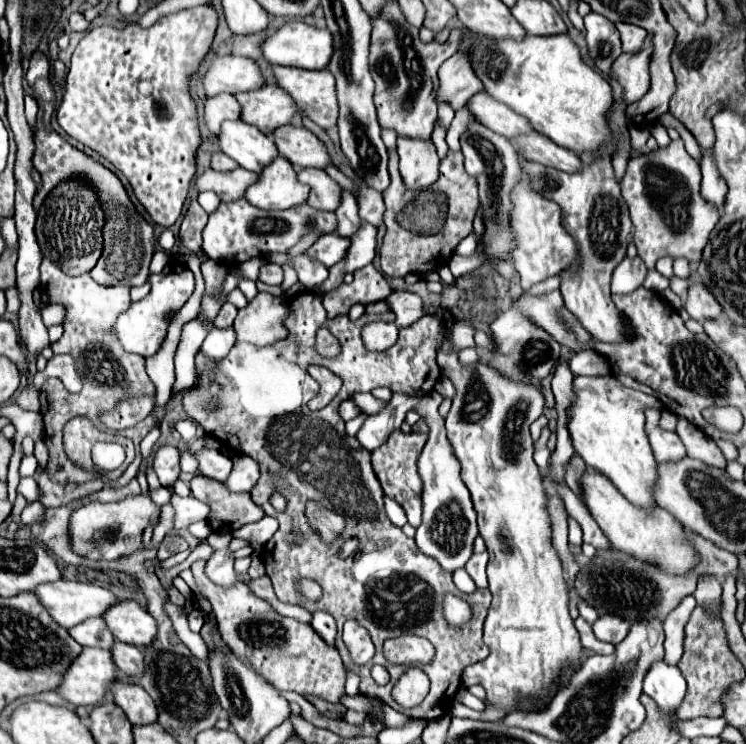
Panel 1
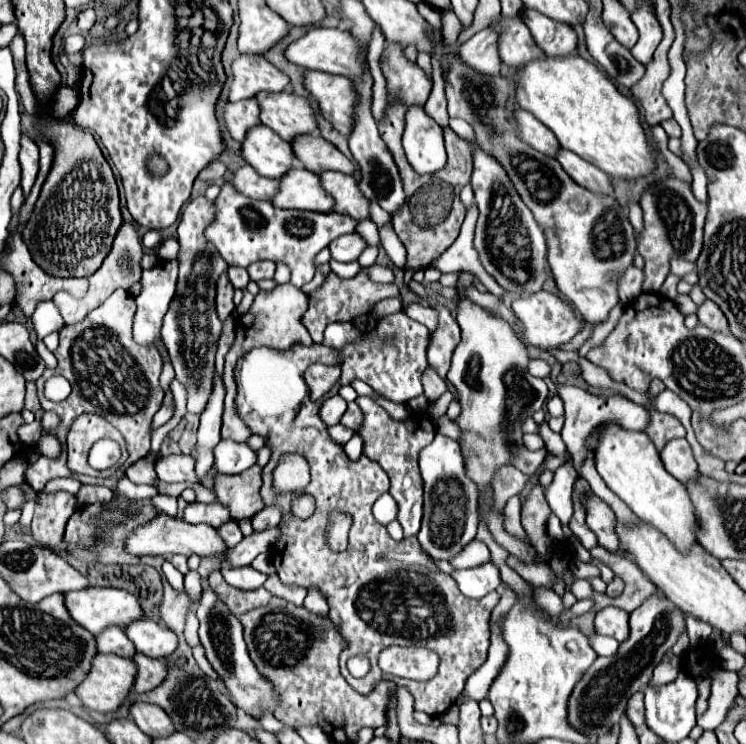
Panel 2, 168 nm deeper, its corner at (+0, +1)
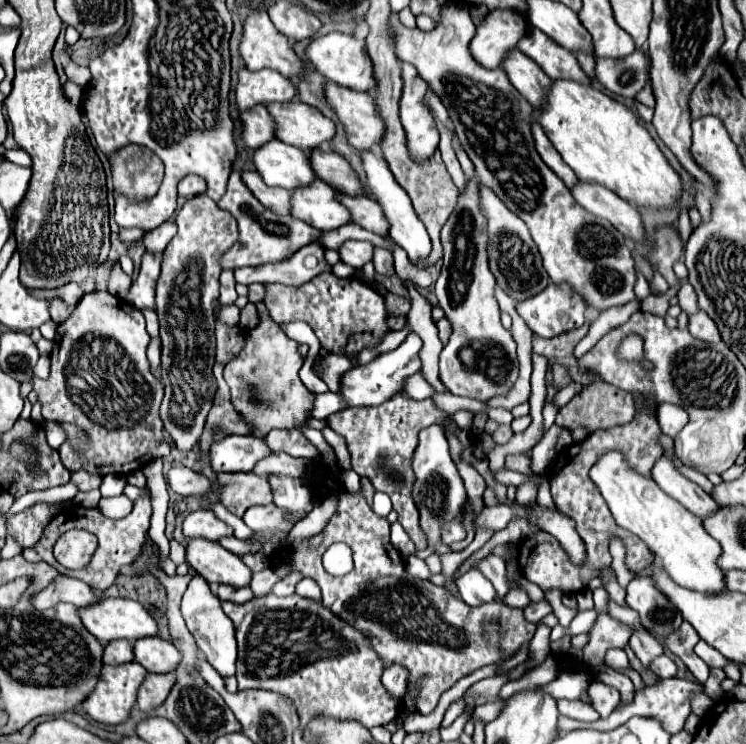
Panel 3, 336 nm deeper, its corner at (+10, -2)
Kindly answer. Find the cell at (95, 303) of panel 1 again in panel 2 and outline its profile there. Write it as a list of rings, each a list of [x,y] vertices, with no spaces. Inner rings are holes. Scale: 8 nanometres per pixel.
[[[115,290],[101,306],[91,310],[85,316],[83,322],[73,324],[73,326],[63,326],[59,330],[59,348],[55,350],[59,366],[55,370],[45,372],[39,378],[37,384],[39,384],[41,408],[43,410],[53,410],[61,418],[61,424],[57,428],[51,428],[49,432],[59,440],[62,450],[59,458],[41,456],[35,464],[31,464],[27,468],[25,480],[35,490],[41,490],[53,478],[75,476],[75,474],[69,474],[67,466],[63,465],[63,459],[67,459],[67,430],[69,430],[71,422],[79,414],[85,414],[85,412],[99,414],[107,422],[111,422],[115,428],[119,426],[119,432],[123,434],[123,438],[127,442],[129,460],[111,478],[101,480],[101,478],[81,476],[79,482],[83,482],[83,484],[105,484],[113,492],[117,492],[117,482],[121,480],[125,470],[131,464],[135,464],[139,458],[147,456],[147,452],[149,452],[151,418],[161,408],[161,402],[163,402],[163,392],[161,392],[161,386],[159,386],[159,376],[161,376],[163,370],[163,361],[155,348],[151,350],[151,348],[145,348],[145,346],[139,346],[139,344],[133,342],[133,338],[131,338],[133,314],[135,314],[135,300],[133,300],[133,296],[129,292],[125,292],[125,290]],[[123,346],[127,346],[127,350],[123,350]],[[135,362],[139,366],[135,366]],[[51,374],[53,376],[59,374],[59,376],[63,376],[63,378],[67,378],[71,382],[73,390],[63,402],[51,402],[51,400],[47,400],[43,396],[43,384],[45,384],[45,380]],[[81,406],[83,406],[83,410],[81,410]]]

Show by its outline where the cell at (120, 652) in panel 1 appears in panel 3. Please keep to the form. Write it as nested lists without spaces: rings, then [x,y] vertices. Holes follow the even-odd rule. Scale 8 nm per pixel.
[[[175,673],[147,675],[143,685],[139,687],[139,697],[137,697],[139,709],[143,713],[151,713],[153,709],[157,709],[157,705],[163,705],[165,697],[169,695],[169,689],[175,685],[175,681],[177,681]]]

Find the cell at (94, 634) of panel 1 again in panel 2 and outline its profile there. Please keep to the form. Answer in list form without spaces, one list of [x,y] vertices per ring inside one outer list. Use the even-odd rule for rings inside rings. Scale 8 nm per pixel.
[[[107,626],[103,634],[95,636],[95,642],[97,642],[97,652],[111,652],[123,658],[131,658],[135,654],[133,642],[123,634],[119,626]]]

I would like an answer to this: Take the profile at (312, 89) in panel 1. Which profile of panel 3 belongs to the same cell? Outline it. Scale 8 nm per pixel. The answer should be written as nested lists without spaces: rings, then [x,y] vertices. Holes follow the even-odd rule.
[[[325,83],[325,95],[339,115],[339,121],[347,131],[347,139],[355,149],[365,151],[381,143],[385,121],[377,117],[377,105],[373,105],[373,97],[369,97],[369,93]]]

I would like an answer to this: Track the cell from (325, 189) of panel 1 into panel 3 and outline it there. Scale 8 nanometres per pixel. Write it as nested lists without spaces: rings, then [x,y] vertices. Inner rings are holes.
[[[339,193],[339,201],[351,211],[353,221],[377,235],[389,235],[389,221],[385,221],[385,215],[381,213],[381,207],[369,197],[349,197]]]

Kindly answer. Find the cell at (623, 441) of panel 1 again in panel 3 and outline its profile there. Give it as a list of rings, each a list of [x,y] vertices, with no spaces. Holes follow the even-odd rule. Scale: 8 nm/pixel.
[[[621,453],[603,455],[593,465],[591,479],[607,501],[617,525],[645,541],[645,545],[657,555],[657,559],[661,559],[663,569],[677,585],[709,595],[727,591],[725,573],[717,565],[717,557],[721,555],[719,541],[715,541],[705,531],[699,517],[689,513],[681,503],[673,501],[667,493],[663,493],[653,479],[647,479],[629,469]]]

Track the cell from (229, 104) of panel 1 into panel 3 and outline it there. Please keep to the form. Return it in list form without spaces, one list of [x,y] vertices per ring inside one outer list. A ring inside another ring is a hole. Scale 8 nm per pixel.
[[[255,105],[253,109],[243,111],[241,119],[243,119],[243,141],[247,147],[257,149],[265,145],[265,141],[275,139],[277,123],[269,115],[265,105]]]

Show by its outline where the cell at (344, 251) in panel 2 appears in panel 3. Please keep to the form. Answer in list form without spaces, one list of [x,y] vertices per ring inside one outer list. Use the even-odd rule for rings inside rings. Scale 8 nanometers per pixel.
[[[347,241],[339,253],[341,253],[341,261],[355,267],[355,269],[361,269],[365,263],[373,261],[373,243],[369,241]]]

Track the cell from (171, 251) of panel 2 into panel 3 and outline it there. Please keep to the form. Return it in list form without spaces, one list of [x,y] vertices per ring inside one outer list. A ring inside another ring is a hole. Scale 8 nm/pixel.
[[[171,219],[167,223],[163,223],[161,227],[153,229],[153,231],[147,231],[145,237],[143,237],[143,243],[145,247],[155,253],[155,251],[165,251],[167,243],[171,241],[171,237],[177,233],[177,223]]]

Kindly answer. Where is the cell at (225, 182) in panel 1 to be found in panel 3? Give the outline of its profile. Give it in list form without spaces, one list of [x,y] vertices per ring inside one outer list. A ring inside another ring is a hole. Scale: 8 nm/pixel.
[[[245,171],[243,181],[253,191],[253,195],[263,203],[265,209],[277,215],[291,215],[291,193],[287,189],[265,185],[257,171]]]

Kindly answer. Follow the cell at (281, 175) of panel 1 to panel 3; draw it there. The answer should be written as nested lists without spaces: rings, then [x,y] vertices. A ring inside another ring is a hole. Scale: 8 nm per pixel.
[[[317,179],[309,187],[293,191],[293,217],[313,225],[315,229],[333,231],[347,223],[353,223],[349,209],[339,205],[337,191],[325,181]]]

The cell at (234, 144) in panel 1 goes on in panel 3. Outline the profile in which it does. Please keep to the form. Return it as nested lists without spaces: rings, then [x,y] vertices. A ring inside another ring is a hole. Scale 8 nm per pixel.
[[[279,139],[259,147],[253,161],[267,185],[293,191],[299,189],[299,185],[309,185],[309,181],[317,179],[309,155]]]

